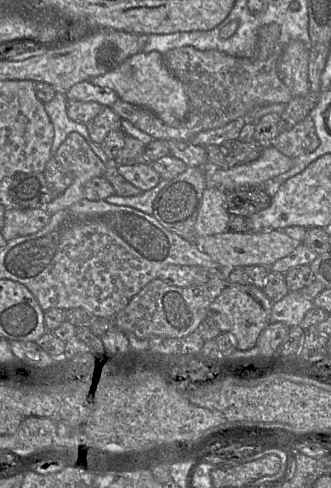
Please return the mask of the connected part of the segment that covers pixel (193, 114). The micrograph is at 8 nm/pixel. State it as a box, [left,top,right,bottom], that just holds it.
[111,24,292,141]

